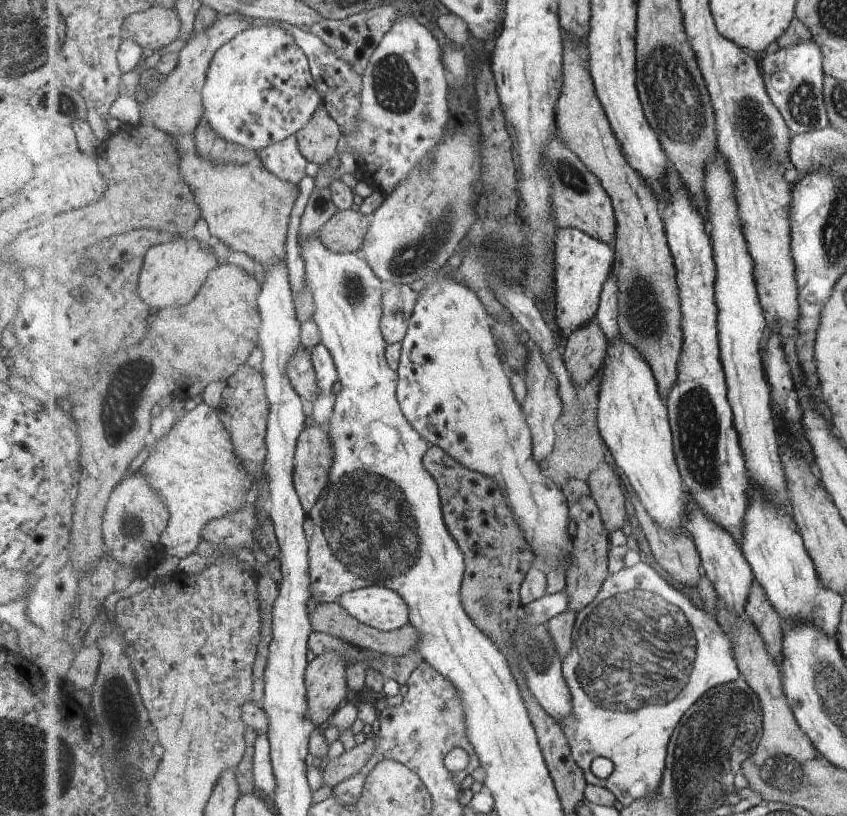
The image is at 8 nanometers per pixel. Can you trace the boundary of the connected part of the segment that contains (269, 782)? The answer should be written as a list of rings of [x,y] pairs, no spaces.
[[[256,734],[253,749],[252,776],[254,792],[260,796],[271,798],[271,796],[275,794],[276,788],[278,787],[278,780],[276,779],[276,774],[273,772],[273,766],[271,765],[271,758],[269,756],[271,748],[267,734]]]

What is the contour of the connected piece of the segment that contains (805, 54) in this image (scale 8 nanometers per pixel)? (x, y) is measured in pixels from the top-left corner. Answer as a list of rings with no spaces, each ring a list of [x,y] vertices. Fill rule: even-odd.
[[[814,38],[811,41],[794,42],[786,49],[779,48],[777,52],[767,55],[762,60],[762,70],[767,92],[782,112],[793,136],[830,125],[824,97],[827,75],[824,71],[824,54]]]

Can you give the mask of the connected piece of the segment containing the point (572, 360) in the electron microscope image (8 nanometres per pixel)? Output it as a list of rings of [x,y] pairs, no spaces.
[[[596,320],[567,338],[563,356],[576,388],[587,386],[601,372],[608,345],[609,338]]]

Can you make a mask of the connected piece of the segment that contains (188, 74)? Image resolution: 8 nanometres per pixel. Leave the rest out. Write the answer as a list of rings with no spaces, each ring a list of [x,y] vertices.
[[[241,13],[219,14],[219,18],[212,27],[205,32],[194,34],[180,50],[177,68],[163,78],[161,85],[156,89],[157,92],[152,94],[152,98],[145,105],[141,105],[142,125],[155,126],[171,136],[193,133],[206,114],[204,89],[214,56],[225,43],[229,43],[239,33],[249,29],[252,24],[254,24],[253,21]]]

